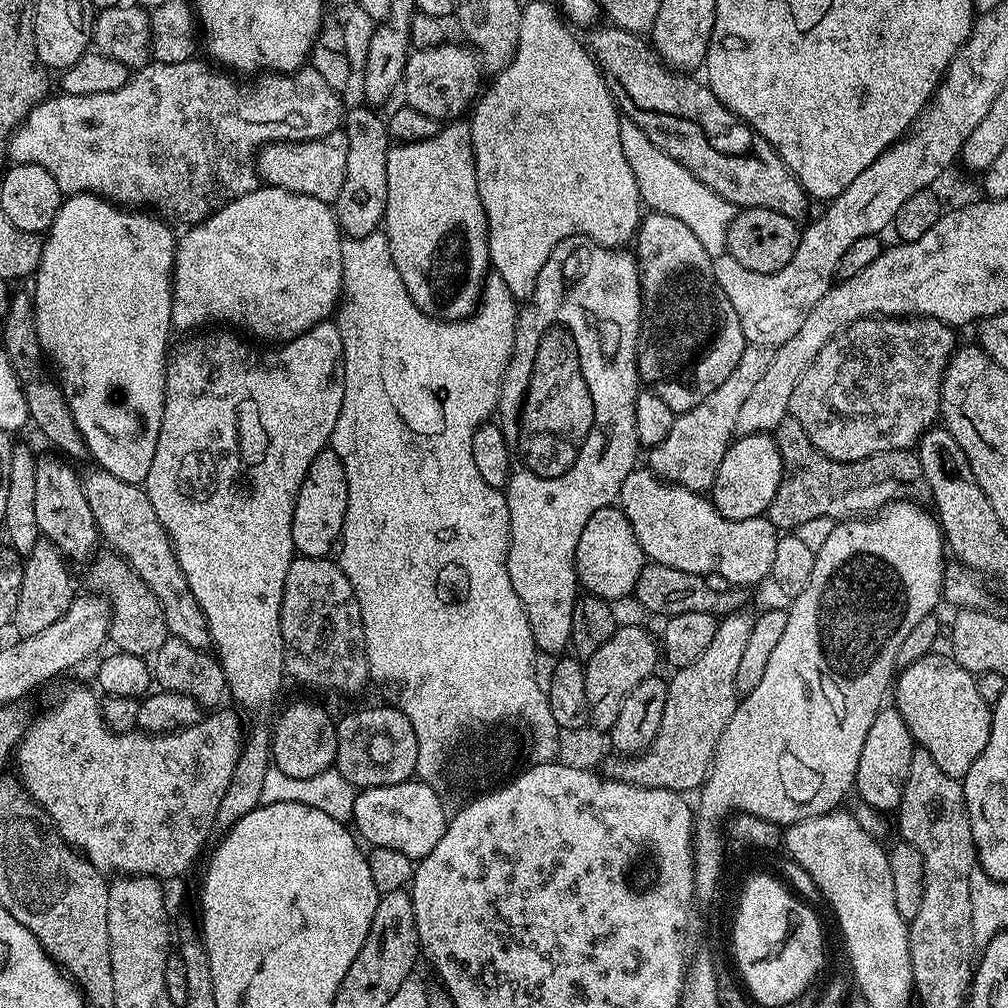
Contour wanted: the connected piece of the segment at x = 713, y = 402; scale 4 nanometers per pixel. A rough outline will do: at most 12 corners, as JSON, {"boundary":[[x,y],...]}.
{"boundary":[[748,344],[710,398],[677,415],[647,467],[707,493],[771,347]]}

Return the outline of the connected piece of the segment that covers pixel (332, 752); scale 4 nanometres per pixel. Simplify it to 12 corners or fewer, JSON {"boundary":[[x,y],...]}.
{"boundary":[[312,700],[281,710],[272,762],[290,778],[335,765],[336,720]]}

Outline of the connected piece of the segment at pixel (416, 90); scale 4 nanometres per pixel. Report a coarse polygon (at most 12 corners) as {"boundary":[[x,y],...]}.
{"boundary":[[445,42],[409,51],[403,103],[441,122],[482,88],[475,51]]}

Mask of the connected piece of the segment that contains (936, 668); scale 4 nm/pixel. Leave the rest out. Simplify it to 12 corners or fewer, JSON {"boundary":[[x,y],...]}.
{"boundary":[[951,655],[900,668],[894,707],[950,778],[986,750],[992,708]]}

